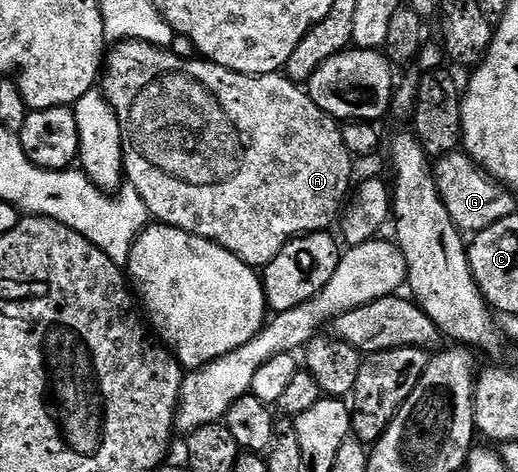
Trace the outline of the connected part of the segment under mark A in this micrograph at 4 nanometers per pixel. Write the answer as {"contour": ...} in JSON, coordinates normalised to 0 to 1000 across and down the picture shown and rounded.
{"contour":[[[330,106],[320,131],[313,127],[313,144],[359,144],[390,169],[402,169],[413,195],[421,195],[432,212],[444,246],[456,242],[463,267],[471,271],[471,280],[479,280],[479,292],[456,339],[452,373],[429,394],[413,398],[357,394],[320,377],[290,347],[282,347],[270,331],[236,331],[241,379],[276,422],[288,456],[299,468],[328,475],[336,483],[371,494],[373,500],[432,521],[432,530],[456,538],[471,557],[492,564],[525,557],[552,517],[593,492],[631,489],[639,481],[635,475],[643,477],[654,464],[678,413],[676,379],[683,373],[685,341],[664,309],[654,256],[618,233],[597,193],[569,178],[550,157],[473,161],[388,123],[361,123],[355,131],[344,131],[344,117],[342,108]]]}

